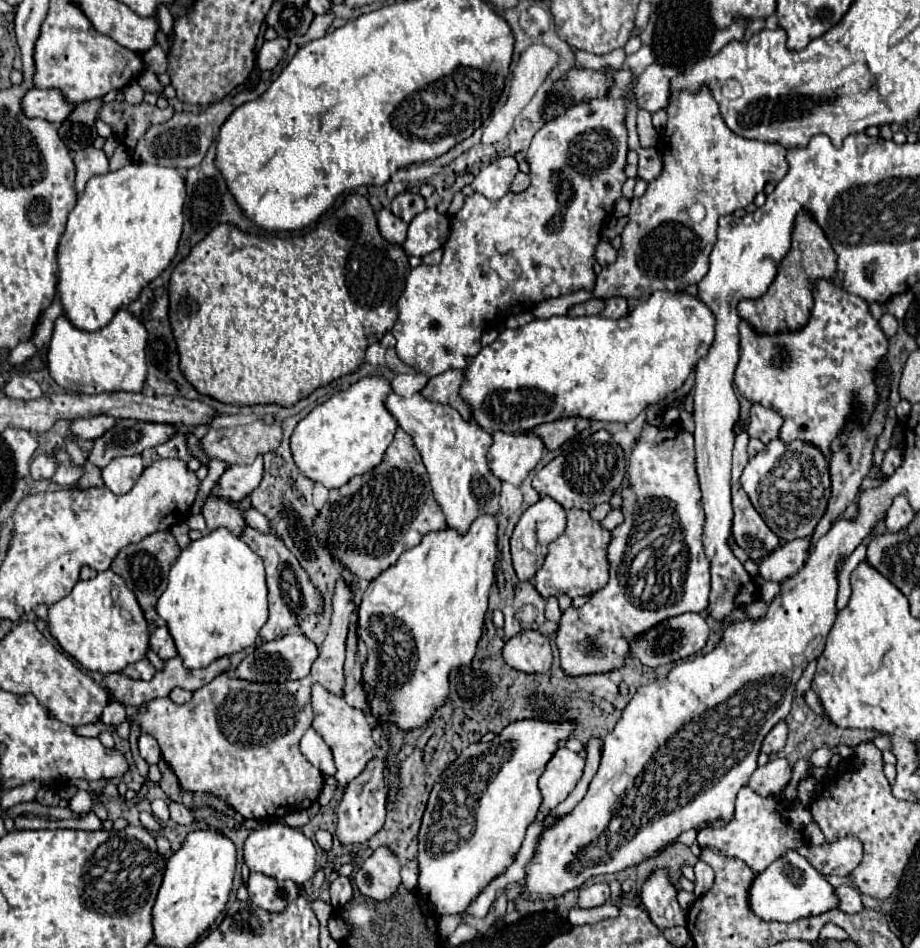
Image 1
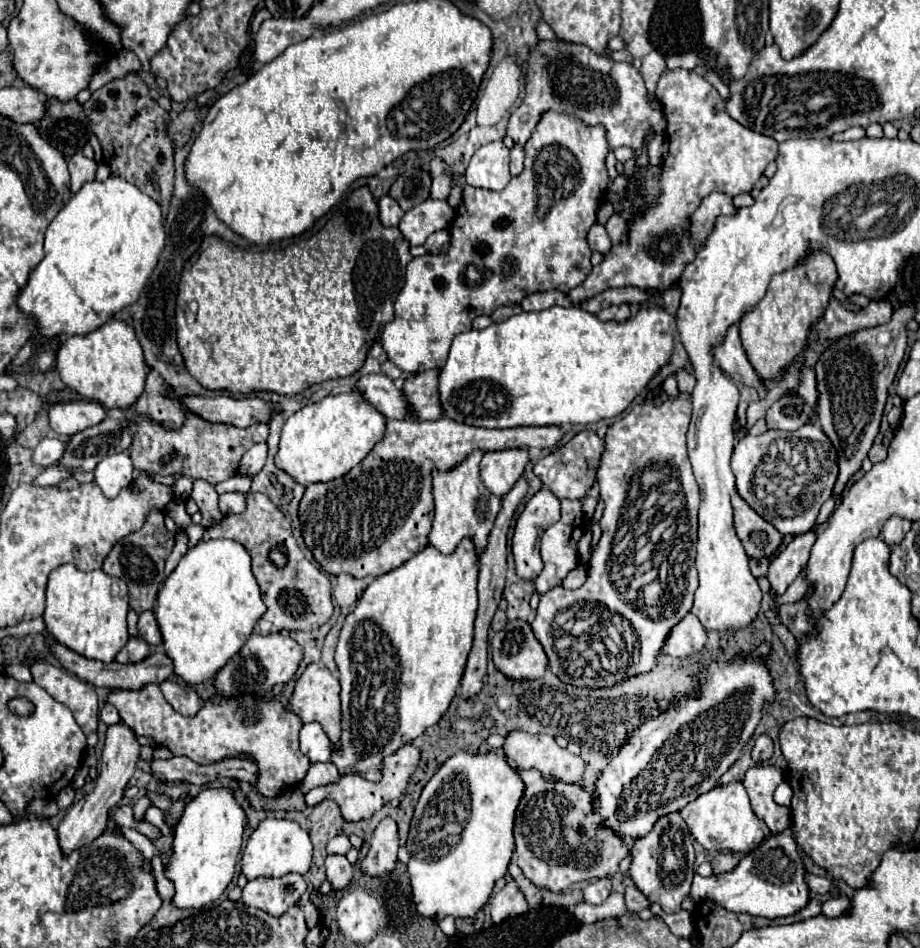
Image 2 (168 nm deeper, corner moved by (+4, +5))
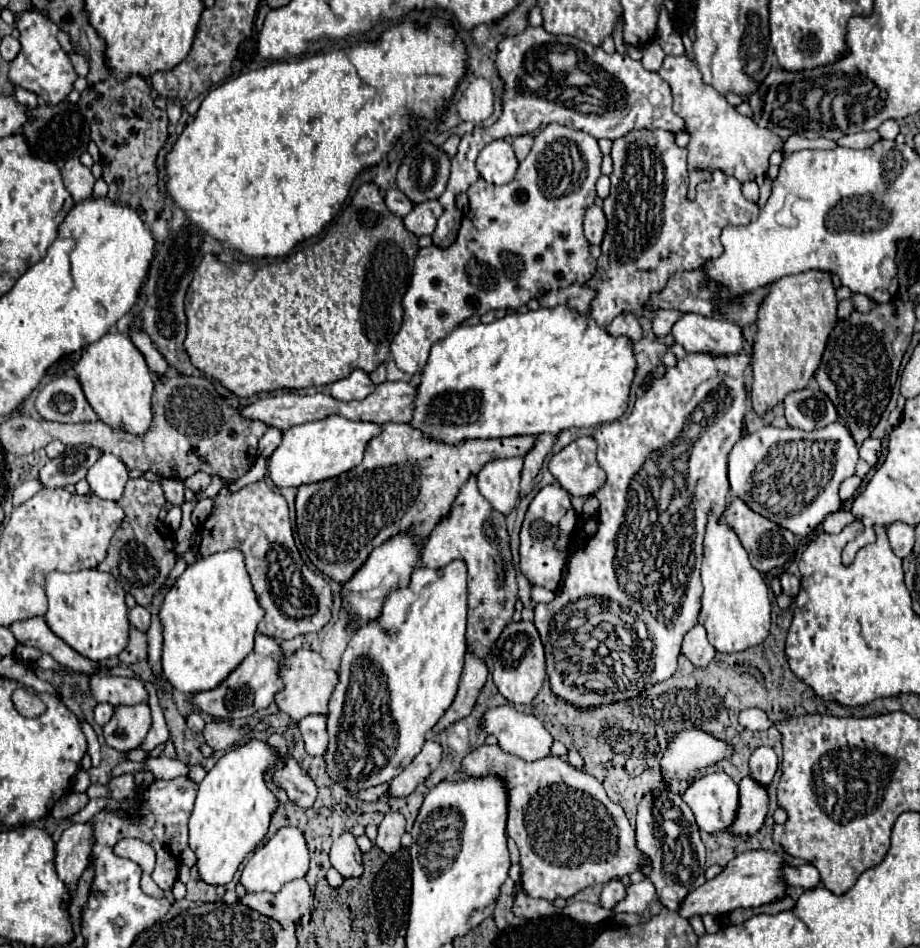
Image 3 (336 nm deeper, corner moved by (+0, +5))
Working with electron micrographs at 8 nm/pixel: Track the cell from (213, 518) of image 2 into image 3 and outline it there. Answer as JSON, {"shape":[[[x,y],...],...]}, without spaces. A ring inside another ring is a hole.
{"shape":[[[198,471],[198,473],[194,473],[192,477],[186,479],[186,487],[190,487],[194,493],[206,489],[208,485],[210,485],[210,475],[204,473],[204,471]]]}

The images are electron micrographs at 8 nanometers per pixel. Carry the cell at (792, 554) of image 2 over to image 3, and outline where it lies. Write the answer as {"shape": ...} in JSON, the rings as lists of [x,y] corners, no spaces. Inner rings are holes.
{"shape":[[[780,575],[780,583],[784,593],[788,593],[790,597],[796,597],[801,589],[799,578],[794,575]]]}

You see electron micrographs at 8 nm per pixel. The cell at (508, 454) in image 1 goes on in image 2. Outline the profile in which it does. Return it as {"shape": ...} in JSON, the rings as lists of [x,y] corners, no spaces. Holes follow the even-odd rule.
{"shape":[[[502,449],[488,451],[480,463],[480,475],[484,485],[498,497],[506,495],[512,485],[522,477],[528,463],[526,449]]]}

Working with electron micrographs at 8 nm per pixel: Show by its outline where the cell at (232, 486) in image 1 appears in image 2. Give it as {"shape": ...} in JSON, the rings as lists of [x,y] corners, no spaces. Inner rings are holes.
{"shape":[[[258,443],[258,445],[254,445],[254,447],[242,457],[238,475],[254,477],[256,473],[260,473],[260,469],[264,467],[264,463],[266,463],[266,443]]]}

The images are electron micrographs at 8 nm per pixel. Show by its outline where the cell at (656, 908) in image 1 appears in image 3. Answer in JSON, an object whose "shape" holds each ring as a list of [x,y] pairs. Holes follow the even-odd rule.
{"shape":[[[668,789],[646,791],[638,805],[636,841],[638,849],[650,857],[650,863],[642,871],[654,883],[660,903],[676,911],[684,897],[706,881],[706,849],[700,839],[694,813],[678,793],[672,793]]]}

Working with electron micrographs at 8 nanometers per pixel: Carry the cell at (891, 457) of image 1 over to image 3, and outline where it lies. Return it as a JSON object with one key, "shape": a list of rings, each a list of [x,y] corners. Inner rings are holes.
{"shape":[[[868,437],[868,439],[864,441],[864,445],[860,447],[860,457],[862,457],[868,465],[876,465],[876,461],[878,461],[878,457],[880,457],[880,451],[882,451],[882,441]]]}

